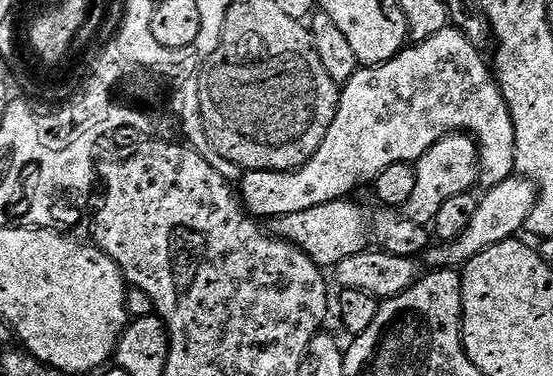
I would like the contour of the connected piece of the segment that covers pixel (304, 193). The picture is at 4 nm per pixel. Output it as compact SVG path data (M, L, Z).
M447 27L438 31L432 38L409 44L401 53L394 55L392 61L357 69L355 75L342 86L340 106L334 115L334 123L330 123L330 131L326 135L326 139L322 139L322 147L318 147L318 151L314 151L314 155L301 169L291 173L250 169L241 176L238 182L238 196L244 208L248 210L251 216L257 219L271 219L273 217L281 217L282 215L294 215L294 211L310 211L310 207L322 207L324 203L343 201L351 194L349 193L350 191L366 181L371 182L375 180L377 175L384 171L386 167L390 167L395 161L407 161L409 163L419 161L422 154L430 151L430 147L434 147L434 143L438 143L443 137L448 136L449 133L466 133L476 142L476 148L480 151L479 184L481 186L484 184L483 188L485 190L493 189L495 185L502 183L516 173L516 164L514 163L514 151L516 148L514 147L514 123L510 119L510 111L506 107L506 99L502 95L500 88L497 87L493 70L490 68L489 62L488 65L484 62L484 57L485 54L481 50L470 47L470 39L466 39L466 35L462 35L457 29Z

